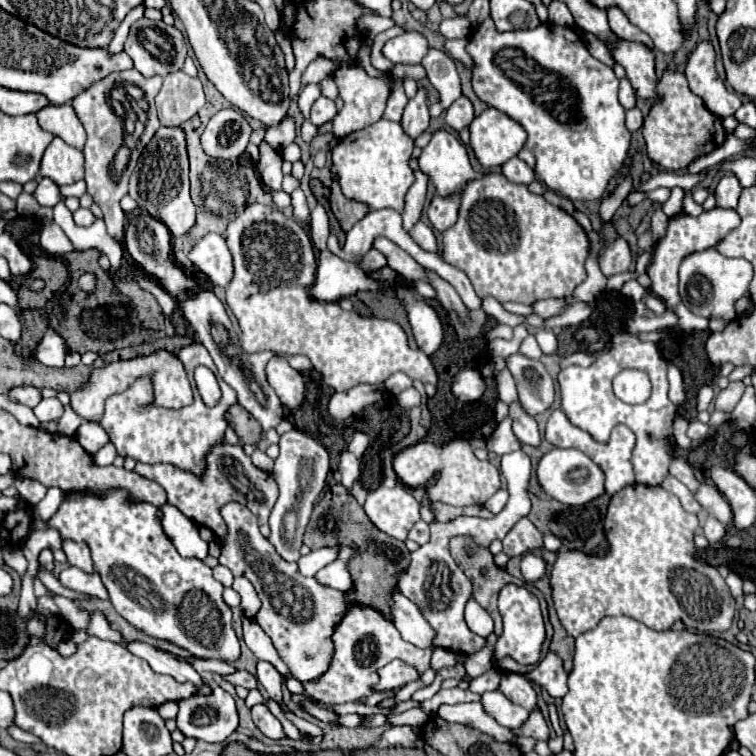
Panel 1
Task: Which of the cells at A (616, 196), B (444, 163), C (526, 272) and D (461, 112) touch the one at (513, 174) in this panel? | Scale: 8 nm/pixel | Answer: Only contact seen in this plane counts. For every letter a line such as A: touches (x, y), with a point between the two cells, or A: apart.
A: apart
B: apart
C: touches (511, 180)
D: apart

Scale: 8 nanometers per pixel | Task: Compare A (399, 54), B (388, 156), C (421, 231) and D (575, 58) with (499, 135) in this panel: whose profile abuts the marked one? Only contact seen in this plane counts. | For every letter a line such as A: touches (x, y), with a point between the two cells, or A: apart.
A: apart
B: apart
C: apart
D: touches (513, 119)

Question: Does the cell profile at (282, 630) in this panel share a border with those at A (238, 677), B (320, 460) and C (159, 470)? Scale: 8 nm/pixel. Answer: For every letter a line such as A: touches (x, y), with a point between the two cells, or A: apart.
A: apart
B: touches (278, 552)
C: touches (247, 507)

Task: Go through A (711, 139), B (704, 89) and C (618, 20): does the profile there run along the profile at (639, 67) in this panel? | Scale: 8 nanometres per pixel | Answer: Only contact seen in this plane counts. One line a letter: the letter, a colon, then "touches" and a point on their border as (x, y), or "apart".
A: touches (655, 89)
B: apart
C: touches (638, 42)

